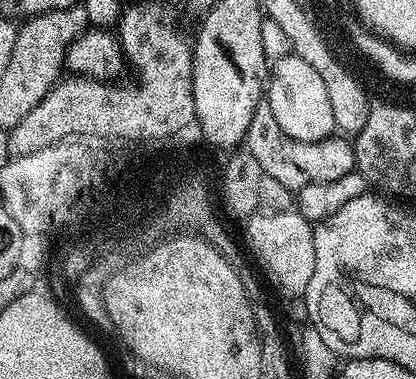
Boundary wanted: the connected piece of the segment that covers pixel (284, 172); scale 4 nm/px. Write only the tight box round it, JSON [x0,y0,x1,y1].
[244,99,356,191]

